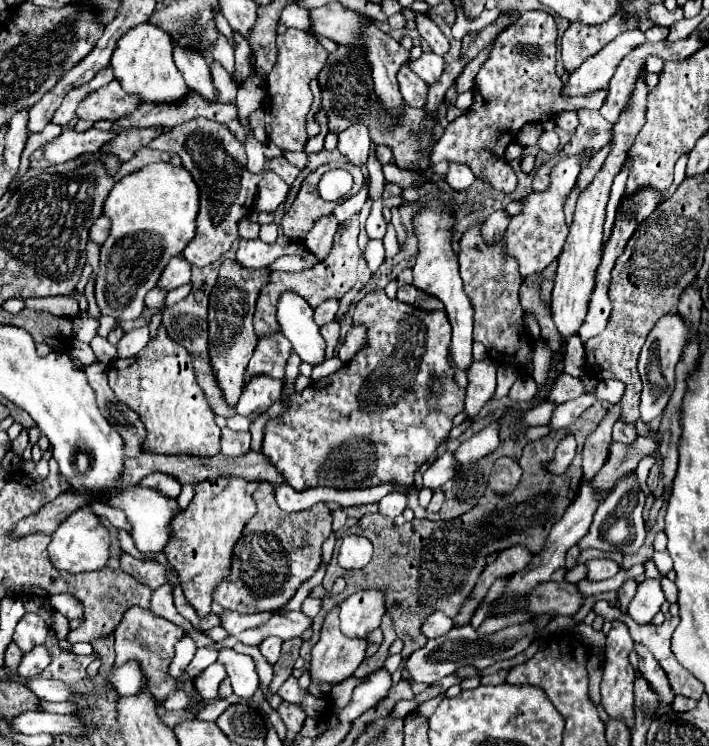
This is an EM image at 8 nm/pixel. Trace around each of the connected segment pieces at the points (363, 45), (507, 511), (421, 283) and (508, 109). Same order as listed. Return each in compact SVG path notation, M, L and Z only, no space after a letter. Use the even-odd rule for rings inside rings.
M338 1L328 3L324 7L318 7L318 9L310 9L310 29L308 29L308 33L328 37L328 39L336 41L338 45L354 47L354 49L360 49L364 53L366 63L370 65L370 73L372 73L372 81L374 81L374 91L378 95L378 103L390 115L390 119L394 121L392 127L396 127L400 123L400 119L404 117L404 99L402 99L400 89L398 89L396 73L402 67L402 63L408 61L408 51L398 41L394 41L390 35L380 31L374 25L374 21L370 21L368 17L344 7Z
M592 405L570 429L554 431L538 441L526 443L524 453L518 461L524 475L516 491L502 497L488 489L482 495L482 499L458 519L452 519L452 521L414 519L412 523L406 523L406 521L394 523L378 513L364 515L356 525L348 529L348 533L368 537L370 543L374 545L374 557L362 569L342 571L342 567L338 567L338 561L336 561L338 549L334 549L334 557L328 563L328 571L322 585L330 591L338 575L342 575L348 585L344 593L334 595L330 599L322 599L322 611L314 617L314 625L312 625L314 635L309 640L310 647L318 643L324 617L330 613L330 609L338 607L348 595L356 591L366 591L366 589L378 589L384 593L386 615L392 619L398 639L404 641L404 649L400 655L406 659L408 655L412 655L412 651L424 647L424 643L428 641L426 635L422 633L424 619L434 611L442 611L450 619L454 619L460 613L460 607L470 599L472 589L486 565L488 555L514 545L524 545L534 555L538 555L546 547L546 539L552 525L562 519L564 511L568 509L568 505L576 497L576 491L582 485L584 439L592 431L596 431L596 427L606 417L606 413L608 411L602 405ZM568 433L576 437L578 453L564 475L550 475L546 473L544 465L552 459L552 453L554 453L552 445L556 445L556 441L560 441Z
M440 201L426 203L420 213L414 217L416 235L420 239L420 253L416 259L414 271L414 285L430 295L438 295L438 299L446 305L448 319L452 323L452 343L448 347L448 363L452 371L468 373L474 357L472 357L472 305L466 293L462 291L462 279L458 275L458 259L450 245L450 229L452 217L448 209L440 209Z
M528 11L522 17L528 17L520 19L526 23L516 23L496 37L490 57L474 79L474 103L468 113L460 115L446 127L430 157L432 163L444 159L466 163L478 179L488 179L504 193L512 193L516 187L516 175L506 165L504 149L516 139L518 131L526 123L540 121L552 113L568 109L598 109L604 103L606 93L606 89L600 89L598 93L584 97L584 101L562 99L562 81L556 75L556 21L546 11Z

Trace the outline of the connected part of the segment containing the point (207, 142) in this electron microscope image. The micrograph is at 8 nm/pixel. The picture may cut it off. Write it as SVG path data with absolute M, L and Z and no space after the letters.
M198 117L190 119L168 133L158 135L148 143L152 149L178 153L184 169L194 177L200 187L200 211L196 217L196 235L182 251L184 259L192 265L206 267L220 259L232 243L238 239L238 221L246 217L254 207L256 187L264 173L254 175L246 167L246 153L236 135L222 123Z

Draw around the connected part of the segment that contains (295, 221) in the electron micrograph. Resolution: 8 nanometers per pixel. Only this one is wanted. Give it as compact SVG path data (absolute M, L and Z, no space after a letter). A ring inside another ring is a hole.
M318 167L302 181L298 197L294 199L292 207L282 217L282 223L280 223L284 235L306 235L308 223L310 223L308 219L320 219L320 217L326 217L334 211L336 203L324 201L318 193L320 177L330 169L336 169L336 167Z

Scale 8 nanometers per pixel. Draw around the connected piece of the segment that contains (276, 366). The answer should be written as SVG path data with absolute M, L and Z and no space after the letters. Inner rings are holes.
M276 331L270 337L258 339L254 355L248 363L246 381L252 375L262 375L262 373L272 375L276 379L284 379L286 377L286 361L290 357L290 351L292 351L292 345L280 331Z

